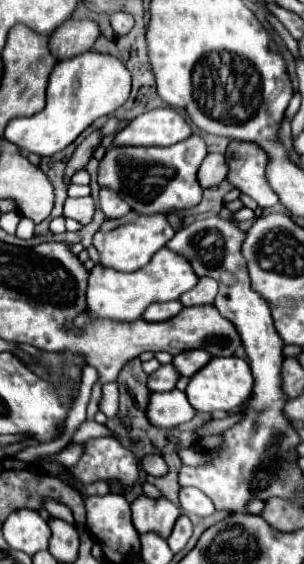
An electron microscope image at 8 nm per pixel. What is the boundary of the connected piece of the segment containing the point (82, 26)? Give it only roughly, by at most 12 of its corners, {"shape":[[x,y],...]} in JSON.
{"shape":[[69,18],[49,36],[61,62],[89,52],[95,22]]}

